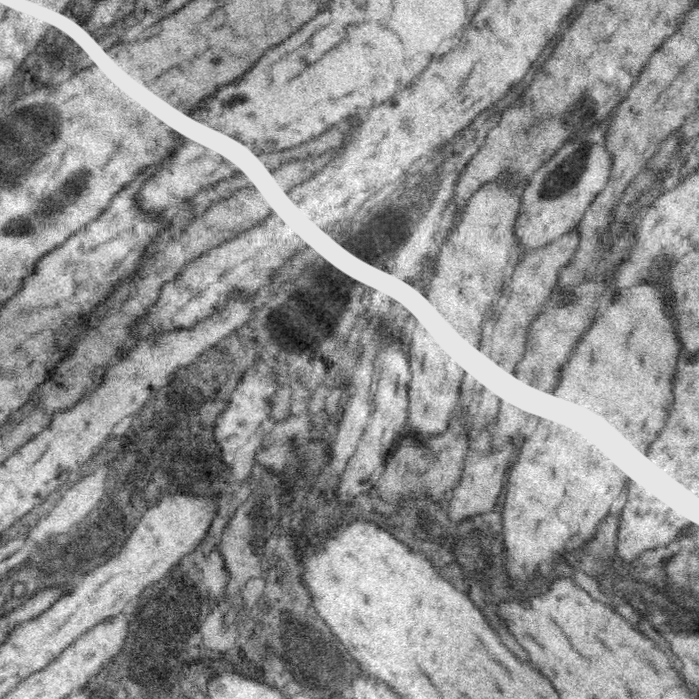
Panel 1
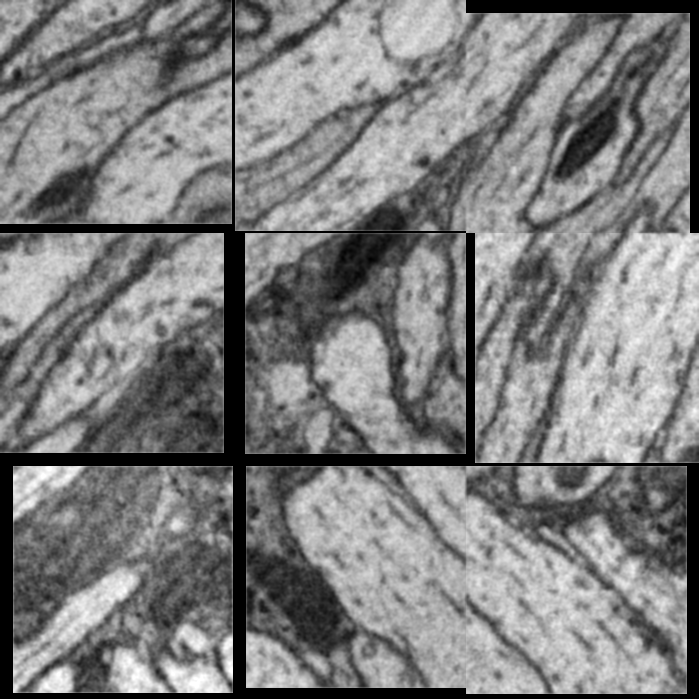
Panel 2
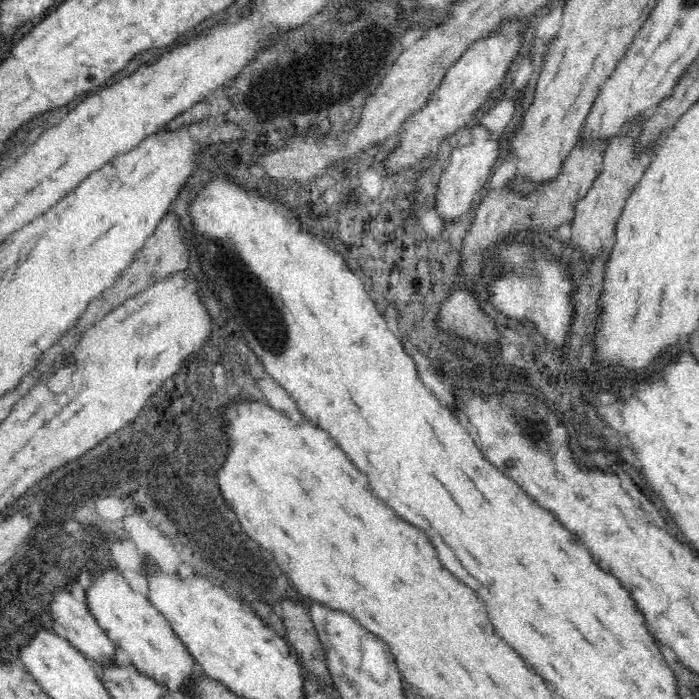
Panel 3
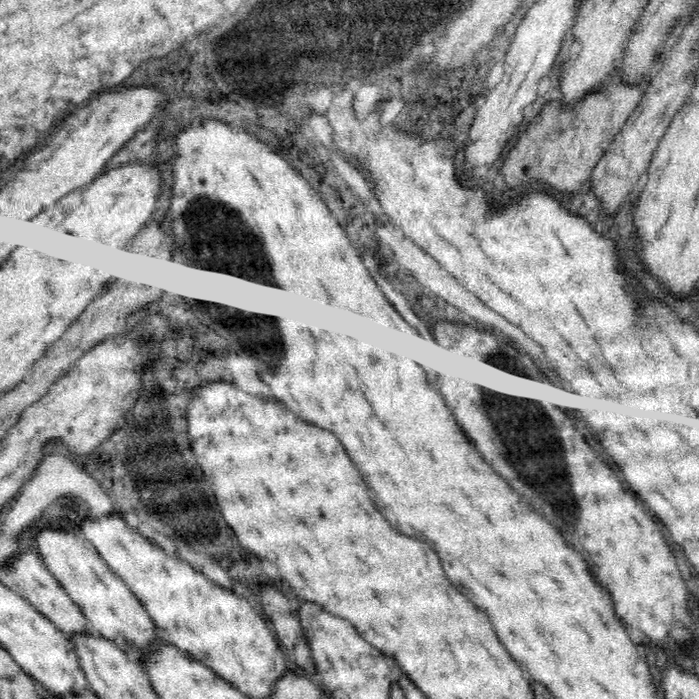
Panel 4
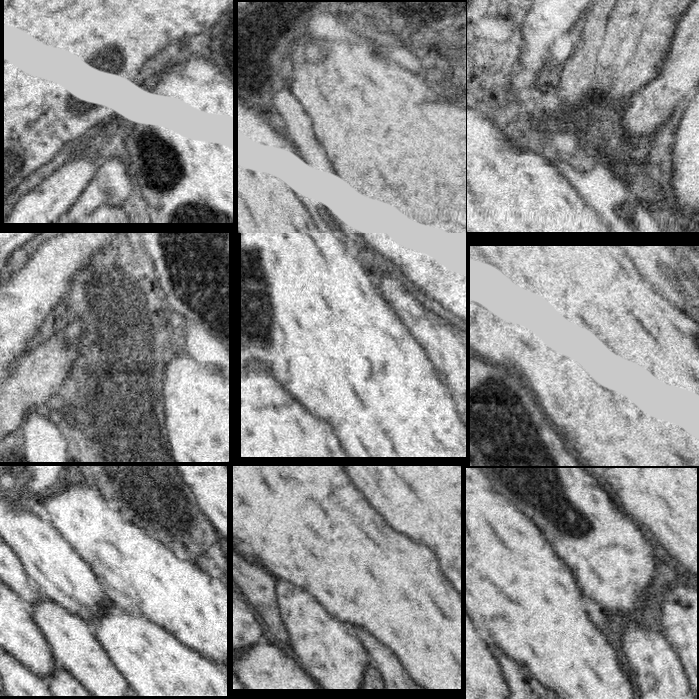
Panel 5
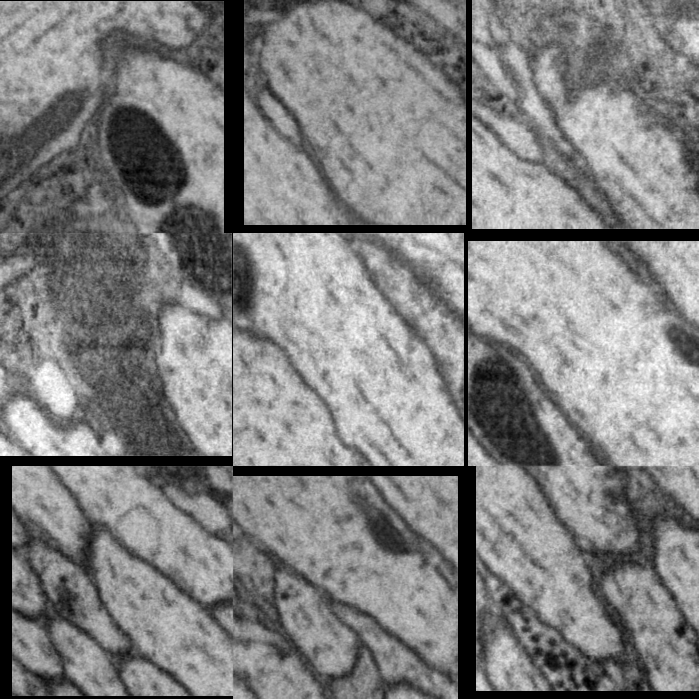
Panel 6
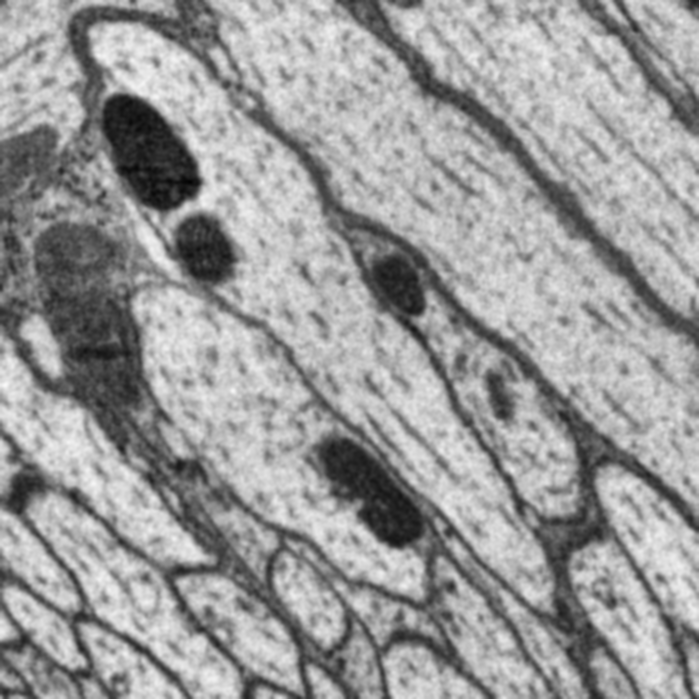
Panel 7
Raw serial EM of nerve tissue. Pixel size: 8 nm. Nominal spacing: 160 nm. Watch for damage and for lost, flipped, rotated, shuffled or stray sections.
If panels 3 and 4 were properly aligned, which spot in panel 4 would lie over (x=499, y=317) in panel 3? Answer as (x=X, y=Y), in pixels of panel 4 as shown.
(x=501, y=310)

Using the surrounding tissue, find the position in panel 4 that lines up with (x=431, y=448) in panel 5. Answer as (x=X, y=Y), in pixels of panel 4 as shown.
(x=428, y=454)

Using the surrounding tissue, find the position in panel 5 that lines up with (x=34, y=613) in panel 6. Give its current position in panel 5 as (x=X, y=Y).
(x=8, y=628)

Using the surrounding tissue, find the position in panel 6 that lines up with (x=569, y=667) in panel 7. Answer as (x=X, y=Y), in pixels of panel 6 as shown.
(x=578, y=658)

